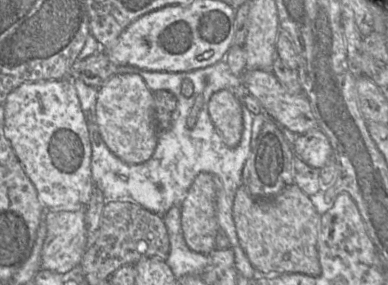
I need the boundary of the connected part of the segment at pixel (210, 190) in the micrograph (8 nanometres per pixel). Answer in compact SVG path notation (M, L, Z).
M200 172L179 206L181 227L187 246L199 253L211 254L216 249L216 184L214 177Z

